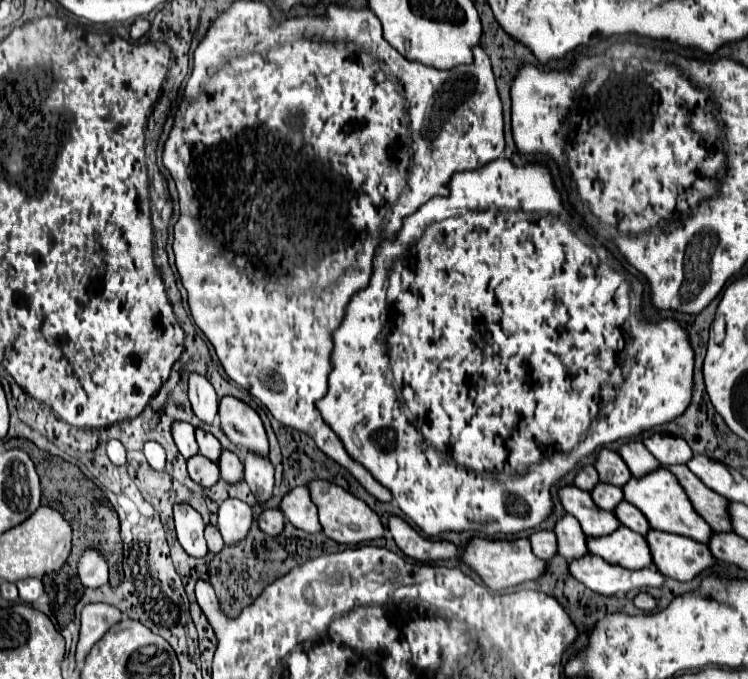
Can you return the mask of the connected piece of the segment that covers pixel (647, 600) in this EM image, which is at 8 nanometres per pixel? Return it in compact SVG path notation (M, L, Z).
M640 592L640 594L634 598L634 604L636 604L636 608L640 608L640 610L644 610L644 612L652 612L652 610L656 608L656 600L654 600L650 594L646 594L646 592Z

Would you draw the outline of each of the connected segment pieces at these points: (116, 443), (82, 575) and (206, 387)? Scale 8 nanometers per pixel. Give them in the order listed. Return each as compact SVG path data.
M110 440L108 442L108 458L120 466L120 464L126 464L126 448L122 446L120 440Z
M86 550L78 562L78 578L86 588L98 588L108 582L108 564L96 550Z
M192 374L188 380L188 396L194 408L194 414L206 422L212 424L216 414L218 414L218 396L212 388L212 384L200 376L200 374Z

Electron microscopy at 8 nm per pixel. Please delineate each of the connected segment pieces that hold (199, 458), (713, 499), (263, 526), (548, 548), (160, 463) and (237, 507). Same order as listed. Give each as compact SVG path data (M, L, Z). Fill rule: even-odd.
M196 454L188 460L188 474L202 488L212 488L220 480L218 464L208 462L208 458L204 458L202 454Z
M668 466L668 470L672 470L678 476L678 480L684 486L692 506L712 526L712 530L732 532L730 514L728 514L730 500L726 500L724 496L710 490L688 466Z
M264 510L262 516L258 518L260 530L264 530L268 536L278 536L284 530L286 518L280 510Z
M548 530L534 532L534 534L530 536L530 542L532 542L534 554L536 554L538 558L550 560L550 558L556 556L556 552L558 552L558 542L556 542L556 534L554 534L554 532L548 532Z
M146 442L146 444L144 444L144 456L146 456L148 464L150 464L154 470L164 470L166 452L164 452L164 448L162 448L158 442Z
M228 498L220 504L218 530L228 546L242 542L248 536L252 522L254 522L254 512L246 502L238 498Z

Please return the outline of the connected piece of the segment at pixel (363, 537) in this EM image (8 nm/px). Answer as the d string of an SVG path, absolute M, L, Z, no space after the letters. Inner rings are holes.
M314 480L310 482L310 494L312 494L312 502L318 508L318 516L320 516L320 524L324 528L324 532L340 542L340 544L360 544L360 542L368 542L368 540L376 540L384 536L384 526L380 522L380 516L360 498L352 496L350 492L346 492L344 488L324 482L324 480Z

